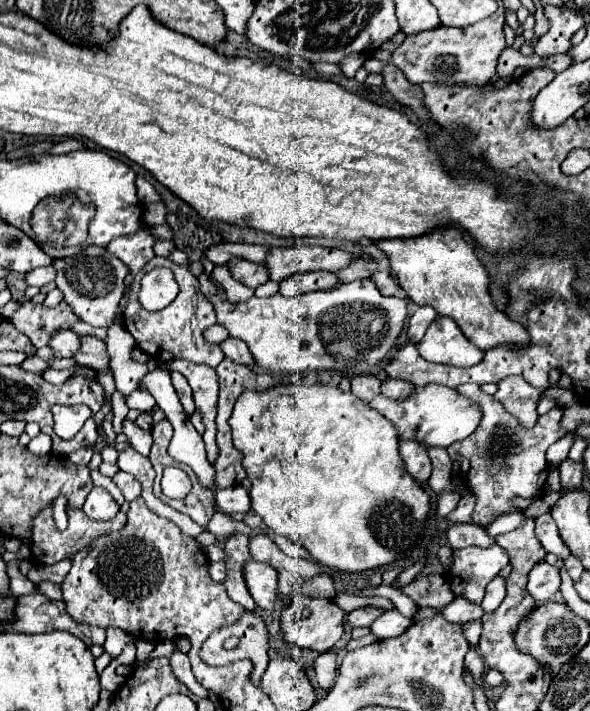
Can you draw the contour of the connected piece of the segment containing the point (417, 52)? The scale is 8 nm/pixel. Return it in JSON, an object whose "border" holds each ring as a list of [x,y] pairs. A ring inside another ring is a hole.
{"border":[[[500,6],[492,16],[466,28],[440,26],[428,32],[418,32],[416,36],[408,36],[392,52],[390,62],[396,64],[412,84],[436,82],[436,84],[482,86],[496,74],[498,56],[506,46],[502,26],[504,26],[504,6]]]}

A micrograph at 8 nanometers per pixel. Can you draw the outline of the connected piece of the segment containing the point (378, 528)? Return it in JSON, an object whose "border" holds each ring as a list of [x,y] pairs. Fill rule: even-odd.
{"border":[[[282,384],[282,386],[268,388],[264,392],[248,390],[248,392],[242,392],[240,398],[236,400],[234,412],[228,420],[228,424],[232,428],[232,444],[242,452],[242,464],[244,464],[248,480],[252,482],[252,488],[250,488],[252,510],[276,534],[286,536],[292,542],[304,546],[314,556],[314,560],[320,562],[322,566],[340,570],[340,572],[362,572],[362,570],[370,570],[370,568],[378,568],[378,566],[396,562],[404,550],[412,550],[420,542],[420,534],[424,530],[426,516],[430,512],[430,502],[428,502],[430,496],[404,470],[404,464],[402,464],[402,458],[398,452],[398,432],[392,426],[392,422],[388,422],[384,416],[380,416],[380,412],[372,410],[364,400],[356,398],[352,392],[342,392],[340,388],[330,386],[330,384],[312,384],[312,386]]]}

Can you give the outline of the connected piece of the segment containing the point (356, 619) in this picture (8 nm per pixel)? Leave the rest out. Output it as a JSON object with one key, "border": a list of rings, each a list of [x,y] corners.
{"border":[[[364,606],[358,610],[352,610],[348,614],[348,622],[350,626],[372,626],[372,622],[382,614],[382,608],[374,608],[374,606]]]}

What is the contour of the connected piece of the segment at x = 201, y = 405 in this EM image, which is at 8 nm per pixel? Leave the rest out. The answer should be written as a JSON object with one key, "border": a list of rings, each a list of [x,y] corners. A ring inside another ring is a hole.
{"border":[[[170,360],[168,370],[178,370],[182,376],[186,376],[186,380],[190,382],[192,390],[194,390],[194,402],[196,408],[202,412],[202,422],[206,426],[204,432],[204,444],[206,444],[206,456],[208,462],[214,464],[216,456],[218,456],[218,448],[216,448],[216,402],[218,402],[218,376],[214,368],[208,366],[200,366],[200,364],[192,364],[188,360]]]}

